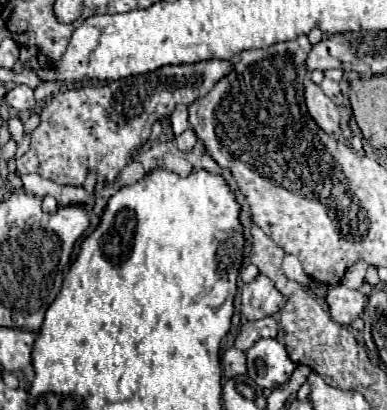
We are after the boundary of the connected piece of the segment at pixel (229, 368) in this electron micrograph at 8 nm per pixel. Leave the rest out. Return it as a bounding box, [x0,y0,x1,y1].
[221,347,247,377]

